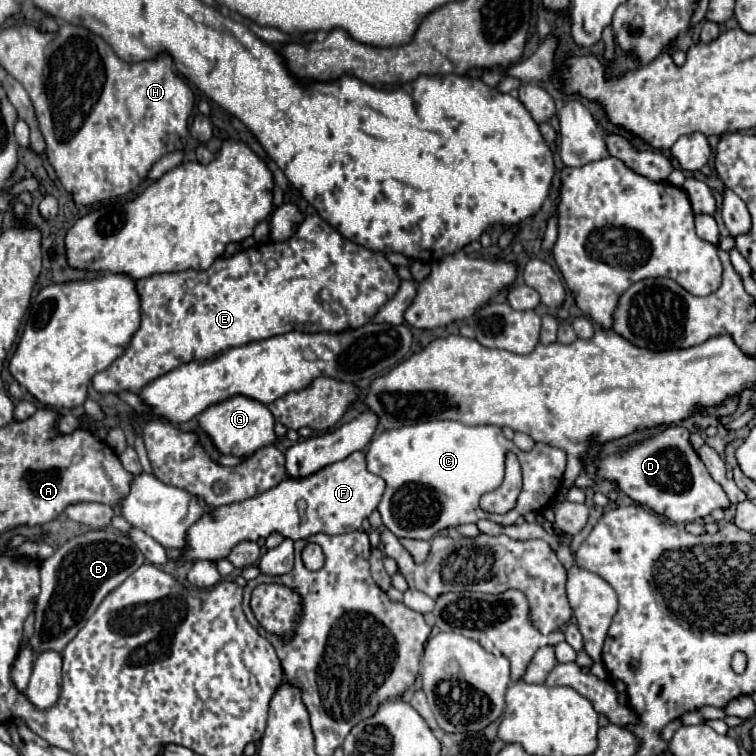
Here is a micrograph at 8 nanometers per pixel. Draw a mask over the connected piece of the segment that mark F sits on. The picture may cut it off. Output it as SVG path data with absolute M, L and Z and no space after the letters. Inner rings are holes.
M363 451L351 453L347 459L331 463L317 473L303 479L283 479L277 487L257 495L255 499L247 499L243 503L217 507L213 515L205 515L195 523L187 535L189 547L179 557L179 563L185 561L201 561L201 559L221 559L225 557L233 545L241 541L257 541L259 537L269 537L273 531L281 533L287 539L305 539L317 533L351 533L361 529L361 523L375 511L381 501L385 483L381 477L373 475L365 467ZM297 501L305 501L305 515L299 515Z

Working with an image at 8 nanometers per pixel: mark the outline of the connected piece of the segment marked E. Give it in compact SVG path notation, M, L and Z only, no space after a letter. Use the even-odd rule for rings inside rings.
M307 213L297 233L287 241L255 245L247 251L235 253L233 257L217 257L207 271L163 273L139 279L135 285L141 297L141 325L123 355L93 377L93 387L99 393L121 393L125 389L139 393L149 381L183 363L209 359L229 347L247 345L251 341L269 339L289 331L339 333L343 329L357 329L369 323L377 309L395 295L399 289L399 277L383 253L351 243L317 213ZM269 261L275 261L275 267L267 267ZM319 309L323 317L317 315Z

